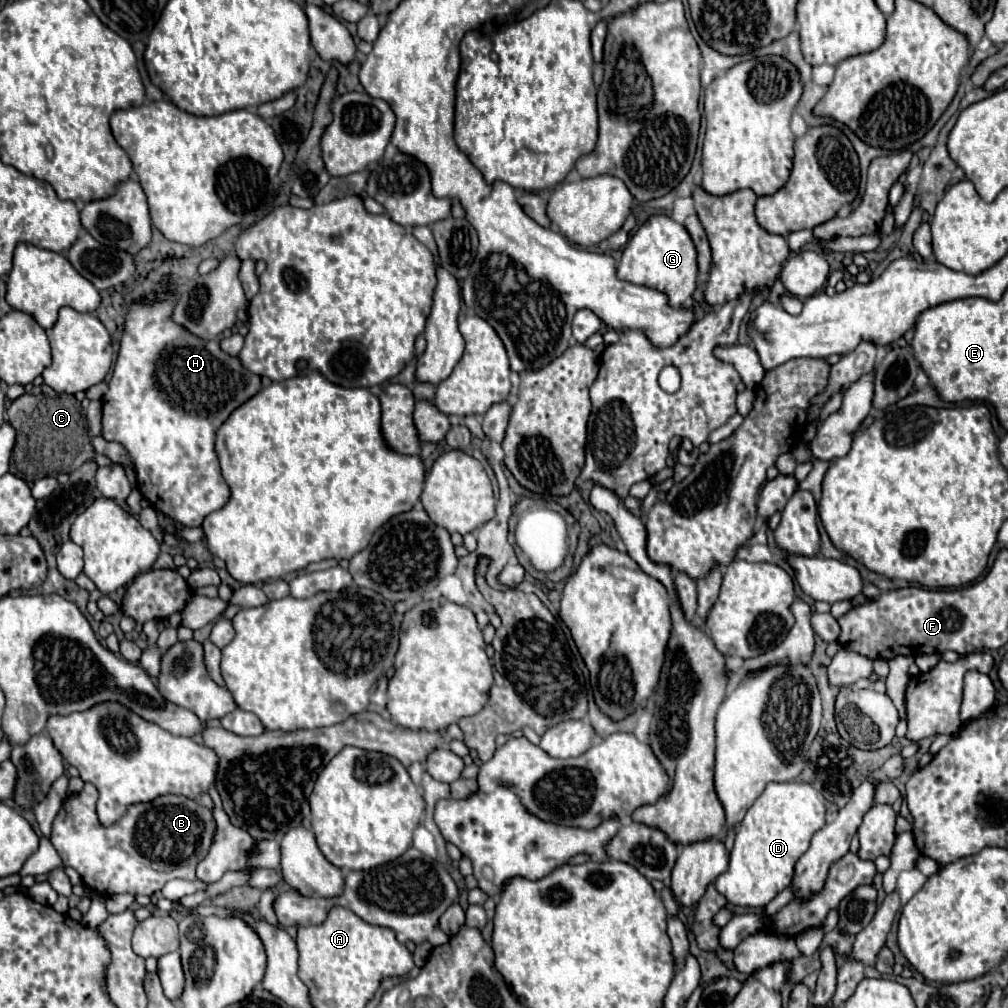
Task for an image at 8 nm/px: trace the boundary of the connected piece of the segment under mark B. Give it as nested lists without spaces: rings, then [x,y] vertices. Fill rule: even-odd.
[[[86,783],[78,795],[66,797],[52,823],[50,835],[50,841],[56,847],[62,863],[76,869],[86,887],[104,897],[118,893],[152,895],[154,891],[160,891],[170,879],[196,879],[196,865],[208,855],[208,849],[212,847],[216,835],[216,821],[210,807],[202,807],[198,801],[184,795],[160,795],[148,803],[134,803],[116,823],[104,827],[100,825],[96,815],[96,801],[98,789],[92,783]]]

